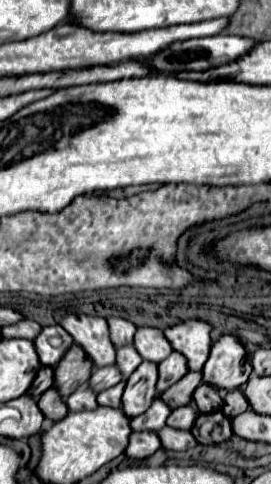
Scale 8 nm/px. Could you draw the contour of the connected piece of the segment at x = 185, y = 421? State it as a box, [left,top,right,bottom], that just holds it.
[167,404,199,430]

